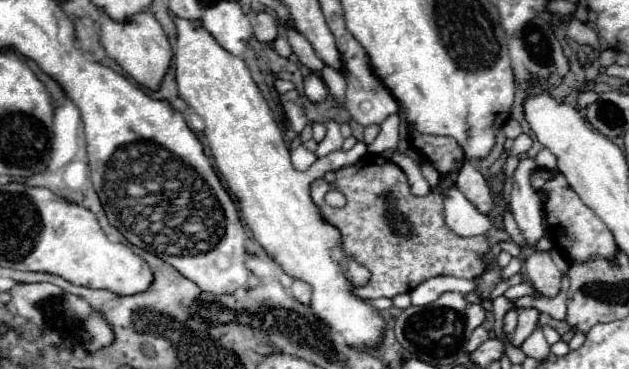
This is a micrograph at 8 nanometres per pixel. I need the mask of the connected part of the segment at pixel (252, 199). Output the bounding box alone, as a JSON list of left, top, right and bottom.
[171,16,385,348]

